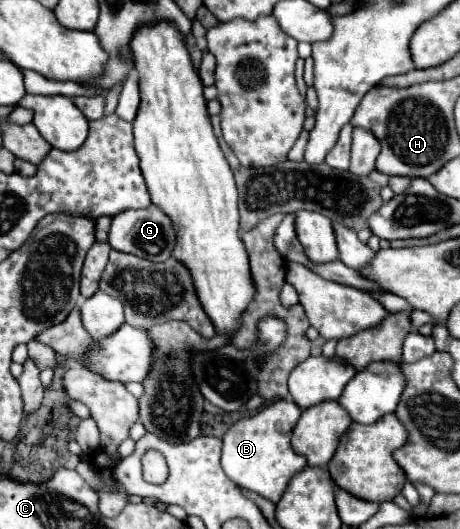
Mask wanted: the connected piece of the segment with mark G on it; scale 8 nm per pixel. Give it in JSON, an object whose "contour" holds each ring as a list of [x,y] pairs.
{"contour":[[[148,207],[148,209],[138,209],[138,211],[124,211],[112,219],[110,233],[108,233],[108,243],[112,249],[130,253],[142,259],[148,259],[152,263],[162,263],[170,257],[172,247],[174,247],[174,231],[170,225],[170,219],[158,209],[158,207]]]}

